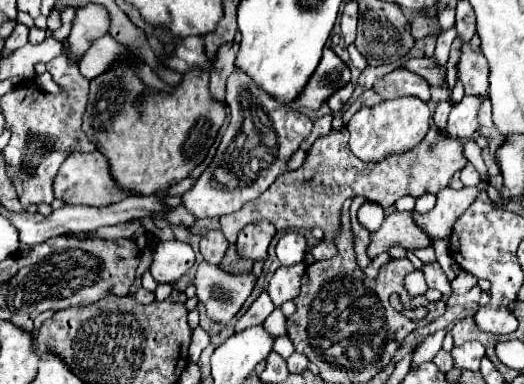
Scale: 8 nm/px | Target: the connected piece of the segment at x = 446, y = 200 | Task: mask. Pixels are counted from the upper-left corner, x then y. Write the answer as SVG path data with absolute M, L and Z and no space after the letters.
M450 185L444 187L438 193L438 203L432 211L426 215L414 215L416 223L432 237L448 237L456 219L468 209L468 205L482 193L486 191L488 185L476 185L476 187L462 187L462 189L452 189Z

